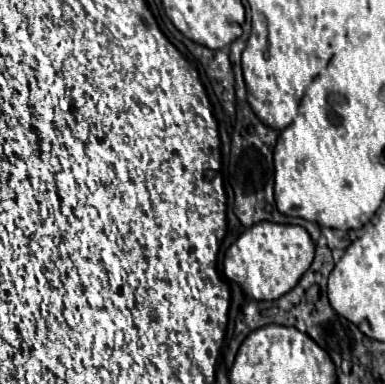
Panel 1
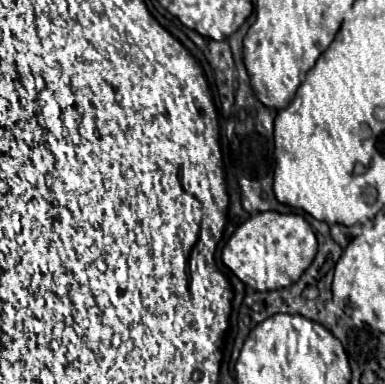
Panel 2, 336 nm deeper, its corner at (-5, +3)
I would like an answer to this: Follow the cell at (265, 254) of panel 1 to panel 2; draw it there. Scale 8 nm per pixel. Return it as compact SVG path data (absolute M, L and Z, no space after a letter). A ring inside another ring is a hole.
M260 212L246 220L226 242L222 262L250 288L258 292L294 284L316 256L316 236L300 214Z

